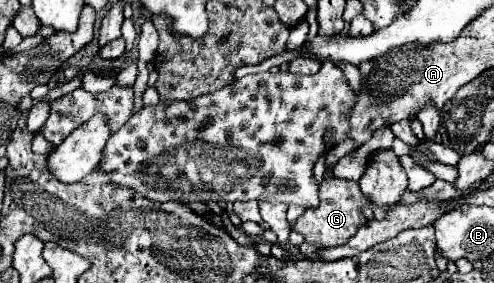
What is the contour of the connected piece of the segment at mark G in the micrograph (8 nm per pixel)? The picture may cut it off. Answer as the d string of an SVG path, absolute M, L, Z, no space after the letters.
M337 177L325 179L321 183L319 197L321 197L321 205L317 209L307 209L293 227L293 231L301 233L305 237L305 241L325 245L325 247L337 247L337 245L343 245L345 241L349 241L349 237L353 237L353 233L357 233L357 229L361 225L365 225L365 217L359 211L359 207L369 205L369 201L365 201L365 195L361 195L359 183L341 181Z

